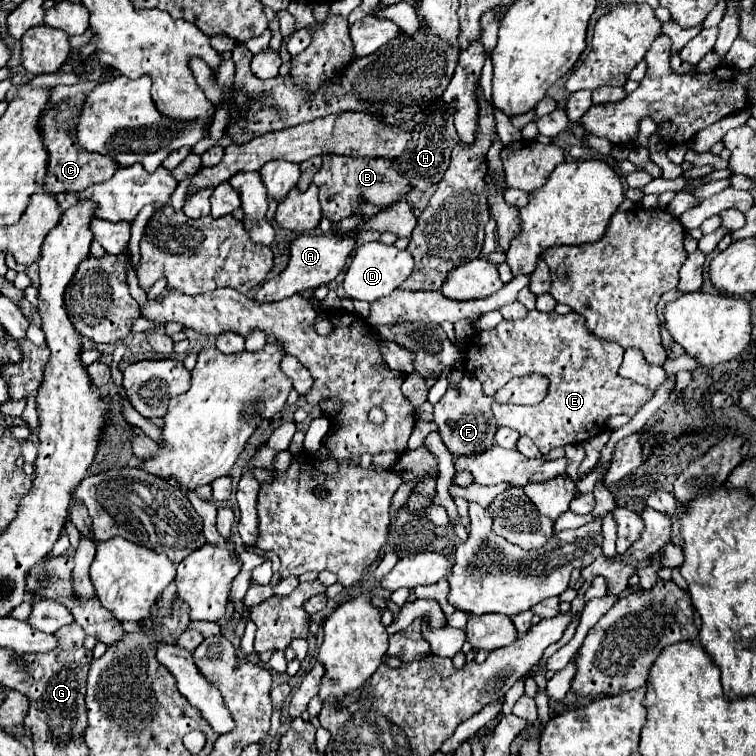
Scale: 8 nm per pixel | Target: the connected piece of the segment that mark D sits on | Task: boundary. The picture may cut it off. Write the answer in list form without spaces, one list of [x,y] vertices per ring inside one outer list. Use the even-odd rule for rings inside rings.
[[[378,241],[364,243],[358,247],[354,255],[342,287],[348,297],[372,303],[372,301],[378,301],[380,297],[390,295],[394,289],[398,289],[400,283],[412,273],[412,267],[414,267],[414,259],[408,251],[400,251],[394,245],[382,245]]]

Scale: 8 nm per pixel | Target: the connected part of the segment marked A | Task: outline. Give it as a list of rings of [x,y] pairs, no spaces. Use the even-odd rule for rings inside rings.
[[[300,235],[290,245],[290,263],[286,269],[268,279],[260,285],[260,289],[254,295],[254,301],[264,303],[276,303],[282,301],[294,293],[302,293],[306,289],[316,289],[320,285],[330,283],[344,267],[350,251],[354,249],[354,237],[340,237],[340,235]]]

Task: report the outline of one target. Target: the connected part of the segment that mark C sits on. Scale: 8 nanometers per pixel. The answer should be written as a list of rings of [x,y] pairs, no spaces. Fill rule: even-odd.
[[[98,81],[92,83],[78,83],[78,85],[56,85],[50,89],[48,97],[48,109],[40,115],[40,135],[44,141],[44,147],[48,151],[50,163],[48,163],[48,173],[44,177],[44,191],[56,195],[56,193],[80,193],[88,189],[94,183],[102,183],[114,175],[116,161],[110,157],[104,157],[100,153],[90,153],[82,149],[76,141],[76,123],[78,123],[78,113],[84,105],[86,95]]]

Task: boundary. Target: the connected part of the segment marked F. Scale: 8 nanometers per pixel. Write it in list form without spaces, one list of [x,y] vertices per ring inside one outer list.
[[[464,375],[464,379],[458,385],[450,385],[446,395],[434,405],[434,423],[438,425],[438,433],[444,445],[454,457],[470,457],[472,453],[484,453],[484,449],[490,449],[494,445],[498,425],[492,417],[492,401],[494,397],[482,393],[482,385],[476,377]]]

